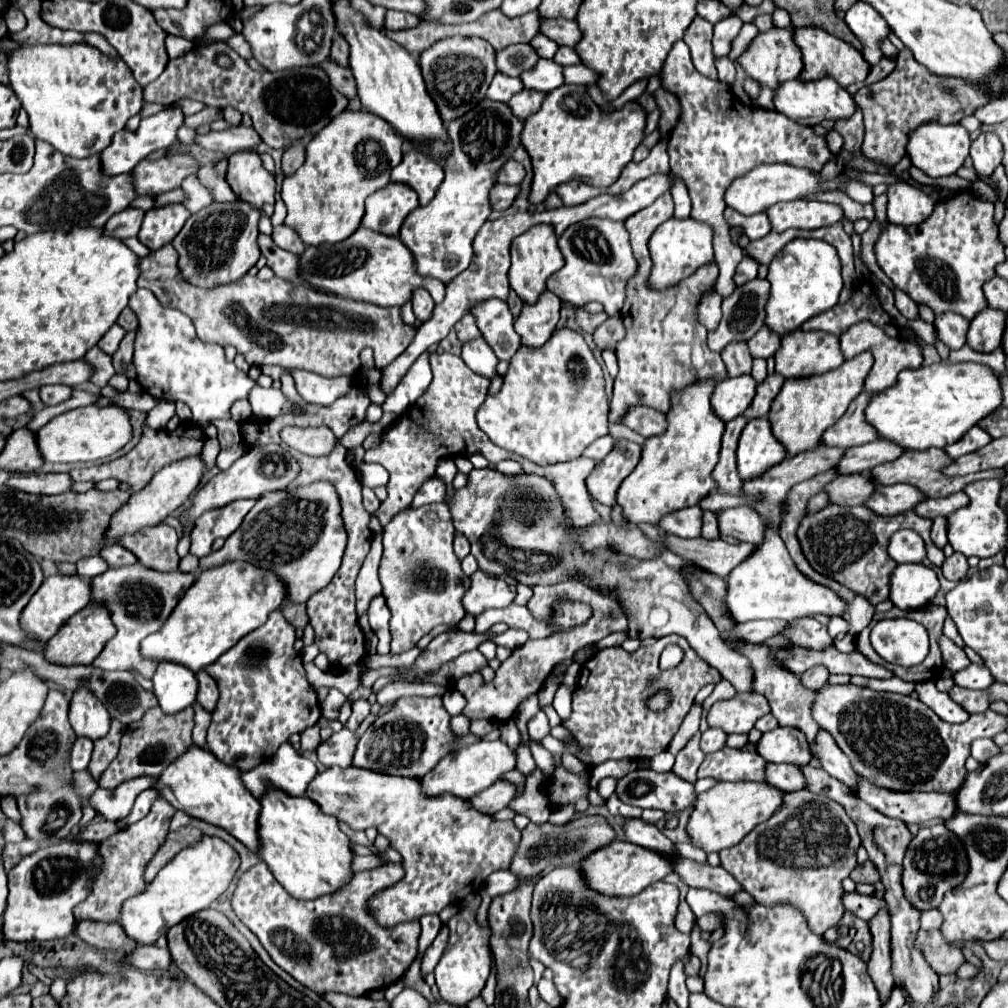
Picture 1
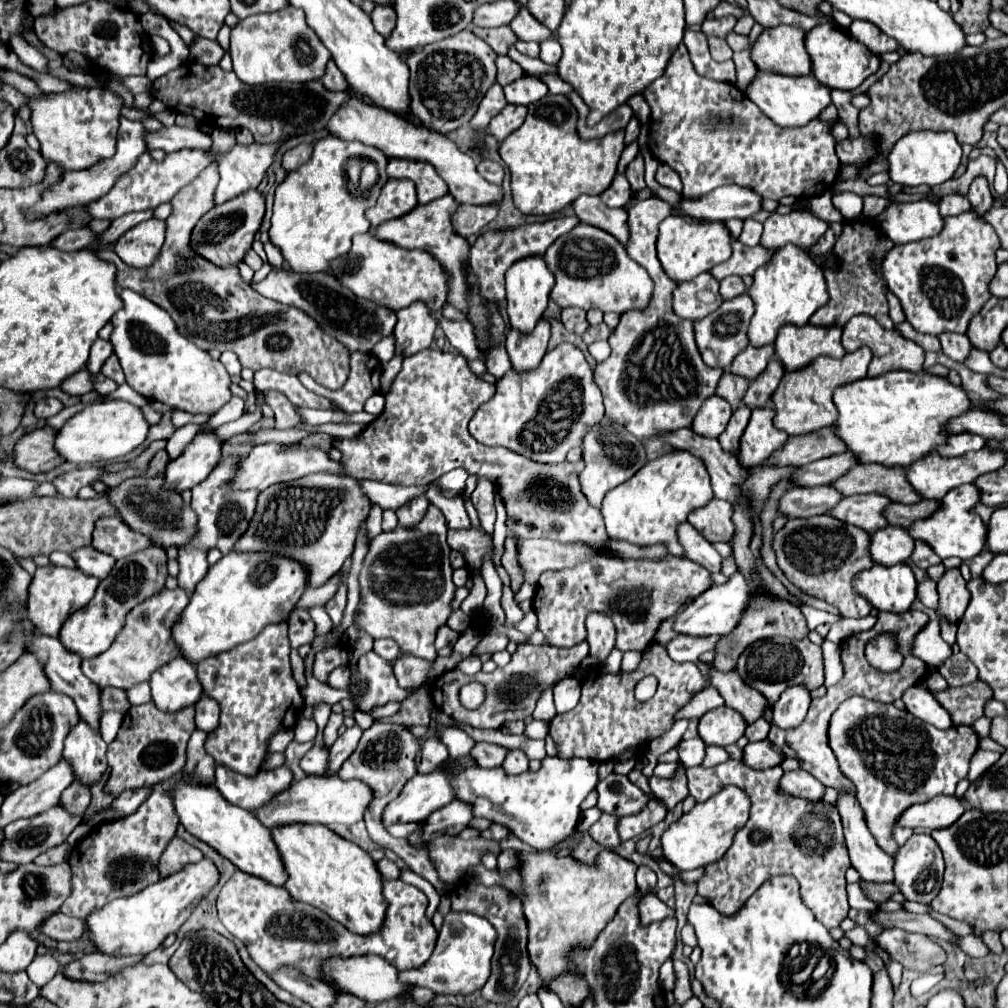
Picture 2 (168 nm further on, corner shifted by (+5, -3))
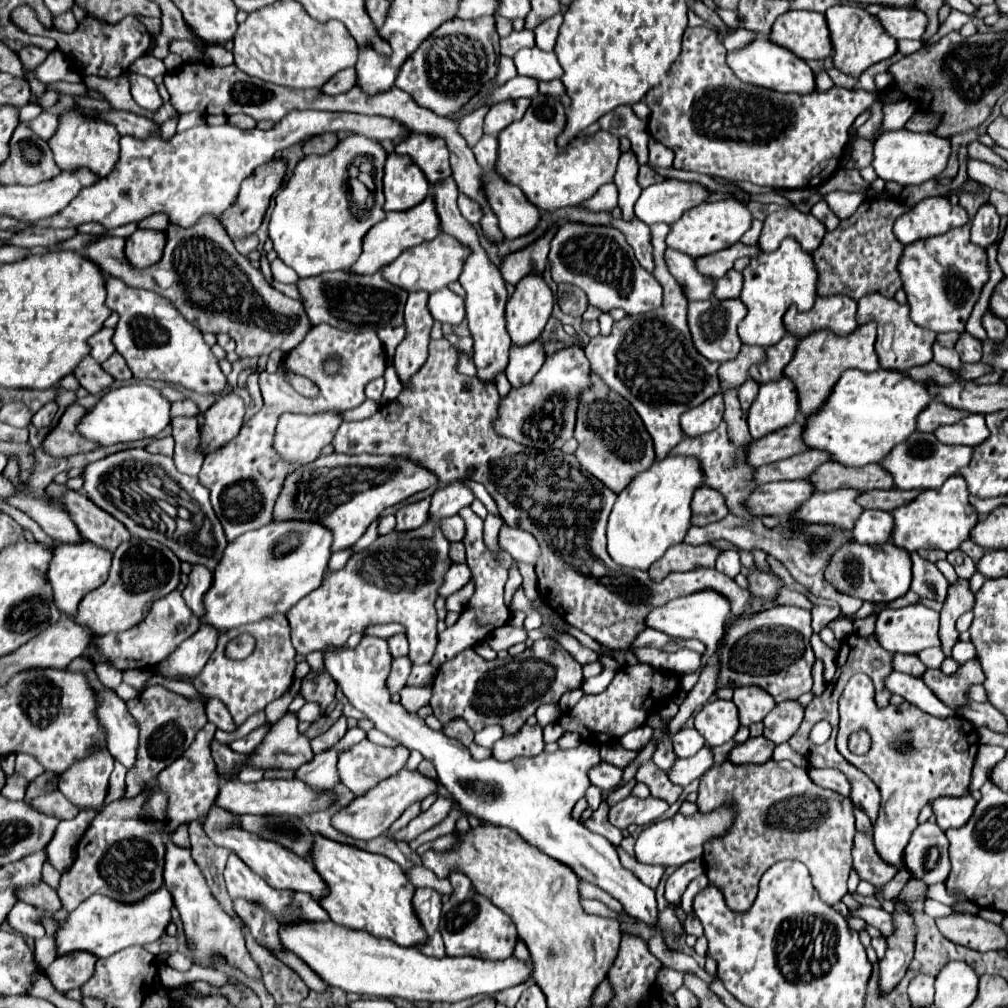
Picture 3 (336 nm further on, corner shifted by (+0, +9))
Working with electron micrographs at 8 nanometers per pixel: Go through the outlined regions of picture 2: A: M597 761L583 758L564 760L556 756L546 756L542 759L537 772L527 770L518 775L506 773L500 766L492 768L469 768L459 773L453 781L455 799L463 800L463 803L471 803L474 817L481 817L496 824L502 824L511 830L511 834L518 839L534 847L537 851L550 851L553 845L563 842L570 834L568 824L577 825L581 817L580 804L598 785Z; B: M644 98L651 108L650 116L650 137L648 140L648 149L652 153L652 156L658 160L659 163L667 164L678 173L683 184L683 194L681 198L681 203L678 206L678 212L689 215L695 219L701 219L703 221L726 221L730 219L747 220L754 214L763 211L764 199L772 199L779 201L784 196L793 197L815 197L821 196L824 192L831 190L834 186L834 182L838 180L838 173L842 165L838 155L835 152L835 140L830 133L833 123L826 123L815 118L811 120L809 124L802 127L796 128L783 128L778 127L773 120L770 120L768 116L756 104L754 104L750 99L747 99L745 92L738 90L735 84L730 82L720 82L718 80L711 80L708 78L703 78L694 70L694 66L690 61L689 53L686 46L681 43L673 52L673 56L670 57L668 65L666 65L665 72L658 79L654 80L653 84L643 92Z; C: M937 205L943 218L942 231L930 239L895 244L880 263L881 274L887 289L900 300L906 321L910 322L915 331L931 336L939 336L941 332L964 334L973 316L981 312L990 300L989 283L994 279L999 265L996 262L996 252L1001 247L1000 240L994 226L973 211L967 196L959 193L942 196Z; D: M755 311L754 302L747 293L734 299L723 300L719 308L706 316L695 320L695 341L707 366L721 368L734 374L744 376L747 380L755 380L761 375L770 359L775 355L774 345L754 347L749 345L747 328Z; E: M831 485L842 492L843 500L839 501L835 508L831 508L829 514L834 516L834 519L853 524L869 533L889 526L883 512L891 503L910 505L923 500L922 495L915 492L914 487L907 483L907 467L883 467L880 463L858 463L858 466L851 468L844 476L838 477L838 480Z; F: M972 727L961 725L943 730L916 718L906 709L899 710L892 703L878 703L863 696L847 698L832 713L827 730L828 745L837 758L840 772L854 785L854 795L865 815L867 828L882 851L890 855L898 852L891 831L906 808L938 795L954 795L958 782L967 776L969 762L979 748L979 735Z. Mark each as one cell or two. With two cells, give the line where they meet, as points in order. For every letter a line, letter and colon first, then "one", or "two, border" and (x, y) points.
A: one
B: two, border (682, 197), (693, 199), (720, 185), (738, 183), (741, 186), (752, 187), (764, 198)
C: two, border (972, 210), (962, 211), (956, 215), (946, 215), (943, 218)
D: two, border (748, 345), (733, 358), (729, 365), (729, 370)
E: two, border (843, 497), (873, 491), (876, 494), (883, 494), (891, 502)
F: one

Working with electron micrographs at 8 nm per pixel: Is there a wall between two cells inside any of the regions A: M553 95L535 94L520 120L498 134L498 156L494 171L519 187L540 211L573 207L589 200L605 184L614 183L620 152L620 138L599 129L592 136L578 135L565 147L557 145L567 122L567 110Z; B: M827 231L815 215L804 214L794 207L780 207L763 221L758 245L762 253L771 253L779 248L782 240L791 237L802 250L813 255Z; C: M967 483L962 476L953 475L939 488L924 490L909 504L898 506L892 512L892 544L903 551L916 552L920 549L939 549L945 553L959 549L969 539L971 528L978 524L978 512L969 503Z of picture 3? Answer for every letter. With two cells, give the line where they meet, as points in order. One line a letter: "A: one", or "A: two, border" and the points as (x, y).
A: one
B: one
C: one

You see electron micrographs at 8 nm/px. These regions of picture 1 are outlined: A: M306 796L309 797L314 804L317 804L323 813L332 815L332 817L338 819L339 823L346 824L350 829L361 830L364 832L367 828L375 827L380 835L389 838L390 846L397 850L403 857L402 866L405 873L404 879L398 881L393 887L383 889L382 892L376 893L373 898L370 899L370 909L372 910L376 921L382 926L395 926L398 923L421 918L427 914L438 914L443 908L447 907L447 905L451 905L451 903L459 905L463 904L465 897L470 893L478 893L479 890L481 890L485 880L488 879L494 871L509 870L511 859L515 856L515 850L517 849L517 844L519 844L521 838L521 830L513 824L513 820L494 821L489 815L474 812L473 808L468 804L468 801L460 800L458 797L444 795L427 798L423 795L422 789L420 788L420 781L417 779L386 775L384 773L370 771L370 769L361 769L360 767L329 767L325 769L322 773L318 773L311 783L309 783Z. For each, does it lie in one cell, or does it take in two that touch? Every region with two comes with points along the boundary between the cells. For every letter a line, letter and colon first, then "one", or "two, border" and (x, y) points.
A: one

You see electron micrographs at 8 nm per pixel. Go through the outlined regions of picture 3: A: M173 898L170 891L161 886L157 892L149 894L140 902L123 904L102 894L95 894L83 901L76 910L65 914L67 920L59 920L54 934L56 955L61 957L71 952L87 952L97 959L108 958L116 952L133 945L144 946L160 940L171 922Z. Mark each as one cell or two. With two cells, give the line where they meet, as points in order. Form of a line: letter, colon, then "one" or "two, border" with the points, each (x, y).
A: one

